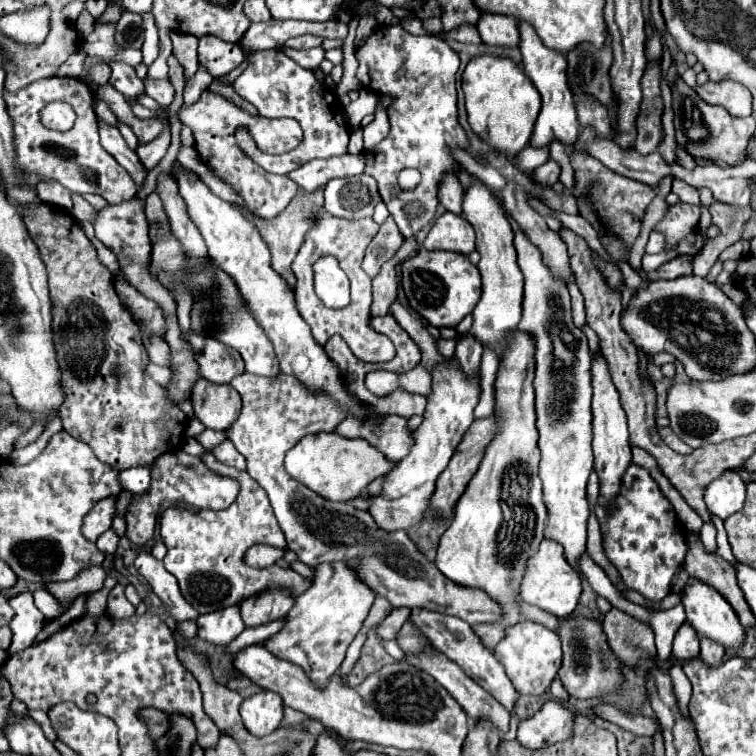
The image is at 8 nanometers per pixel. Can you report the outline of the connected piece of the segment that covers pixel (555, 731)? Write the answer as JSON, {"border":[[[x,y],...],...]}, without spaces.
{"border":[[[547,701],[533,717],[519,723],[517,741],[527,749],[541,749],[571,737],[573,713],[559,701]]]}

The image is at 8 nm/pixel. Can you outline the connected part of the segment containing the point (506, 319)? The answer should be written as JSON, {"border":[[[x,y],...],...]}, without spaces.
{"border":[[[473,179],[463,191],[463,217],[477,233],[477,251],[481,255],[477,269],[483,277],[483,295],[473,311],[475,321],[471,333],[481,343],[491,343],[501,349],[505,345],[505,333],[515,329],[521,319],[523,301],[523,273],[519,271],[513,247],[513,227],[503,211],[501,201],[487,189],[481,179]]]}

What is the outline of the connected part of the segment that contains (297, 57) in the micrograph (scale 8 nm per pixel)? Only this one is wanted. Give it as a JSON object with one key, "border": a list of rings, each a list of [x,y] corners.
{"border":[[[315,47],[315,49],[307,49],[307,51],[293,51],[293,49],[283,49],[283,53],[287,57],[291,57],[293,61],[297,61],[301,67],[305,69],[317,69],[319,63],[325,59],[325,49],[323,47]]]}

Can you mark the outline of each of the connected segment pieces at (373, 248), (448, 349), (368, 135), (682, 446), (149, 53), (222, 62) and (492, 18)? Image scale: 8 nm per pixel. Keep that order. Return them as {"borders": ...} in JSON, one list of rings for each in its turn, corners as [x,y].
{"borders":[[[[387,217],[385,223],[381,225],[379,233],[375,235],[375,239],[369,243],[367,251],[365,251],[365,259],[363,259],[363,271],[369,277],[375,277],[381,269],[381,265],[389,259],[395,257],[395,253],[399,251],[401,243],[403,243],[403,235],[399,231],[399,227],[395,227],[393,219]]],[[[457,337],[451,340],[437,339],[437,349],[444,357],[449,358],[454,355]]],[[[378,101],[377,109],[374,115],[373,123],[363,127],[364,150],[369,151],[371,147],[375,147],[389,131],[389,120],[387,112],[383,109],[381,101]]],[[[659,427],[657,429],[659,431],[659,435],[661,435],[661,439],[673,449],[673,451],[677,451],[677,453],[683,453],[683,455],[687,455],[687,453],[691,453],[693,449],[687,445],[687,443],[683,443],[675,433],[673,433],[673,429],[671,427]]],[[[141,13],[141,19],[143,19],[143,27],[145,27],[145,43],[141,47],[143,63],[151,65],[159,53],[159,35],[157,35],[157,27],[155,27],[151,13]]],[[[215,37],[199,39],[199,61],[209,69],[211,75],[227,75],[245,59],[243,51],[235,43],[225,43]]],[[[485,15],[477,27],[483,43],[493,47],[517,47],[519,45],[519,23],[503,19],[503,15]]]]}

